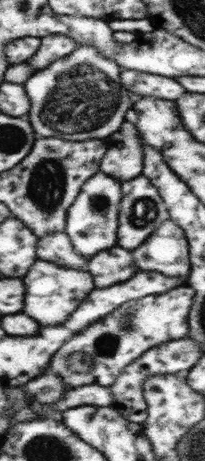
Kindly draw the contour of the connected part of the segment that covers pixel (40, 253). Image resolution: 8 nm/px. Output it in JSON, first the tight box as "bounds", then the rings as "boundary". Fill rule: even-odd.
{"bounds":[36,231,88,270],"boundary":[[[55,231],[39,237],[36,253],[39,259],[53,262],[59,266],[88,270],[88,261],[81,255],[75,254],[69,235],[65,231]]]}

